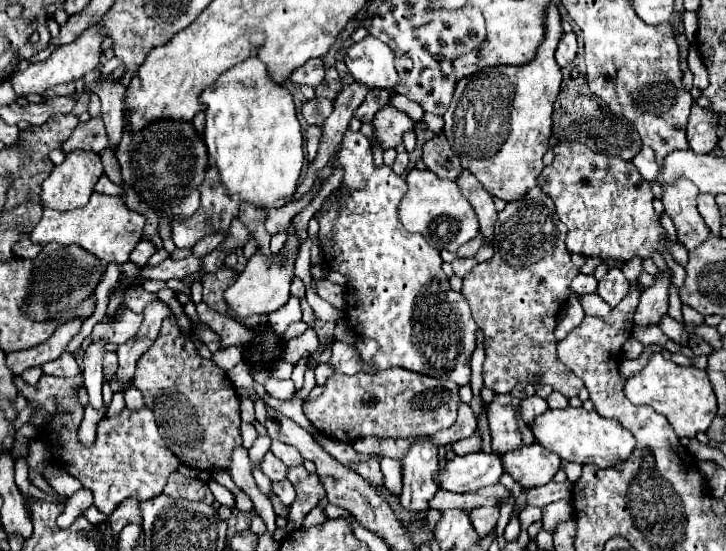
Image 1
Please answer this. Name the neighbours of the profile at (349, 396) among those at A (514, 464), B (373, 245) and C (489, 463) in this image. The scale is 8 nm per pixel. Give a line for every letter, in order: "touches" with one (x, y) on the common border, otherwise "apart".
A: apart
B: touches (420, 374)
C: apart

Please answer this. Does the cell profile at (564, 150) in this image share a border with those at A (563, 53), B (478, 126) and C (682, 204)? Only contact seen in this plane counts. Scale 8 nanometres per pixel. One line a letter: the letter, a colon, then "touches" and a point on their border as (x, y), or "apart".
A: apart
B: touches (538, 175)
C: touches (682, 244)

